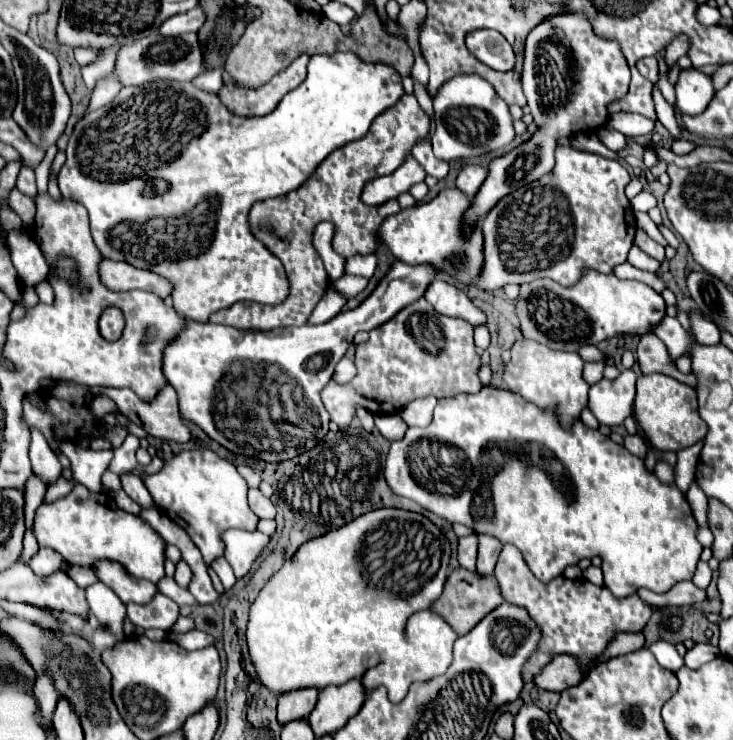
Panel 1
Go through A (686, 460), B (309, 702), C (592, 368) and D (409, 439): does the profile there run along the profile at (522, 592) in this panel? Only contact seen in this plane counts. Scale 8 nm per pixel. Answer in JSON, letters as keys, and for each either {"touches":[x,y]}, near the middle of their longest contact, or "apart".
{"A":"apart","B":"apart","C":"apart","D":{"touches":[529,566]}}

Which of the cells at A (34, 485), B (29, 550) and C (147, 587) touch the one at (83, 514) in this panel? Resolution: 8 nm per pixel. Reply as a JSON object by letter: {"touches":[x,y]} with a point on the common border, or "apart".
{"A":{"touches":[35,514]},"B":{"touches":[35,537]},"C":{"touches":[125,569]}}

